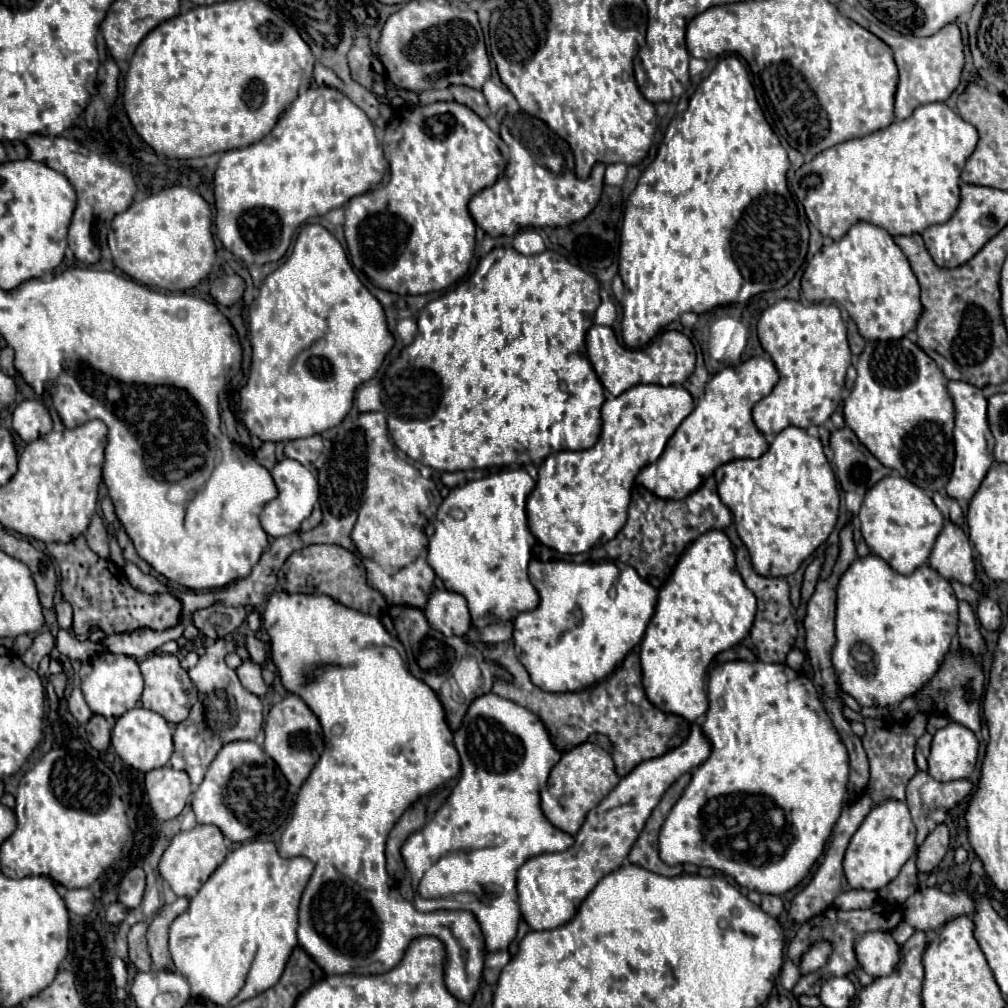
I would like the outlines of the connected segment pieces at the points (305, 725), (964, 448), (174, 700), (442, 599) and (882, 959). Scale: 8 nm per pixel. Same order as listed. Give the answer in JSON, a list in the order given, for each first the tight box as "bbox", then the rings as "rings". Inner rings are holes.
[{"bbox":[265,693,325,787],"rings":[[[289,693],[283,701],[271,707],[267,721],[265,721],[265,753],[273,757],[273,761],[279,765],[283,775],[293,787],[301,787],[303,781],[309,777],[313,765],[317,763],[319,755],[325,749],[323,743],[323,729],[319,725],[319,719],[313,715],[313,711],[307,707],[307,703],[295,695]]]},{"bbox":[947,381,994,499],"rings":[[[949,381],[947,391],[955,401],[955,431],[953,431],[953,444],[955,447],[955,459],[953,473],[947,483],[947,495],[953,499],[971,499],[981,481],[985,479],[985,473],[991,468],[994,448],[994,438],[987,423],[987,398],[983,391],[975,385],[969,385],[965,381]]]},{"bbox":[139,653,195,725],"rings":[[[167,653],[149,655],[143,661],[139,661],[139,667],[141,667],[141,675],[145,679],[145,691],[141,697],[143,707],[159,713],[169,723],[175,723],[175,725],[181,723],[189,715],[189,709],[195,701],[195,689],[193,689],[193,683],[189,681],[187,671],[179,665],[179,659],[175,655],[167,655]]]},{"bbox":[423,589,471,637],"rings":[[[435,589],[429,595],[423,613],[427,617],[429,627],[447,637],[451,637],[451,635],[463,637],[471,629],[467,601],[459,593],[453,593],[447,589],[443,589],[443,591]]]},{"bbox":[857,933,901,977],"rings":[[[865,933],[857,943],[857,959],[865,973],[887,977],[901,961],[901,945],[891,937],[891,933]]]}]

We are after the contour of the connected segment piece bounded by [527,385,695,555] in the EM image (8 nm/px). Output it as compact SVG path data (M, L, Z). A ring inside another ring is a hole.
M635 385L619 397L607 399L601 407L603 431L599 441L587 451L559 451L545 459L539 467L539 479L527 501L529 529L537 540L559 553L575 555L593 547L601 547L611 541L627 521L627 509L631 502L631 487L635 475L649 463L655 463L663 453L665 443L681 425L681 421L693 411L693 397L681 385Z

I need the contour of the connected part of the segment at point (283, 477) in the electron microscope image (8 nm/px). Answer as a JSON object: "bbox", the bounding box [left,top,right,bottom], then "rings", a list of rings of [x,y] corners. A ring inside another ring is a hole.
{"bbox":[261,459,319,537],"rings":[[[293,459],[279,461],[273,467],[271,475],[273,475],[275,485],[279,489],[279,495],[273,501],[269,501],[265,505],[265,509],[261,511],[261,525],[263,525],[263,529],[269,537],[291,535],[291,533],[299,531],[301,523],[311,515],[313,505],[317,503],[317,497],[319,497],[319,485],[317,485],[317,479],[315,479],[313,471],[301,465],[299,461],[293,461]]]}

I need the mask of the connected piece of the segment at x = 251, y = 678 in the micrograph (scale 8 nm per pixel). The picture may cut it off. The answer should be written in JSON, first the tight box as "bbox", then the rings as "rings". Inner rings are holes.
{"bbox":[237,661,267,697],"rings":[[[243,661],[241,667],[237,667],[237,675],[241,685],[255,693],[257,697],[265,697],[267,695],[267,685],[263,681],[263,673],[261,673],[261,665],[253,663],[253,661]]]}

